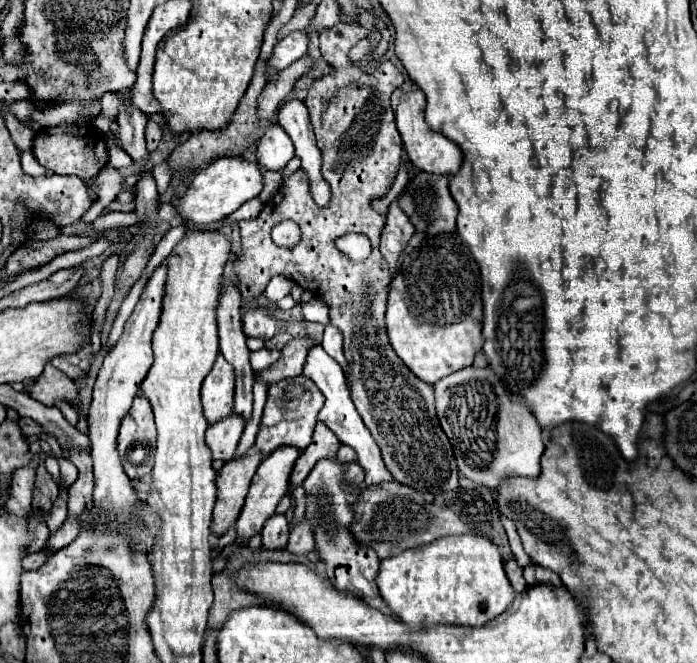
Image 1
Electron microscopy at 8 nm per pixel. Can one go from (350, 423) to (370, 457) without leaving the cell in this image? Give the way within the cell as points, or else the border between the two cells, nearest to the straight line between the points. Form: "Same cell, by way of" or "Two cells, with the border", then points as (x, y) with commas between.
Same cell, by way of (369, 457)

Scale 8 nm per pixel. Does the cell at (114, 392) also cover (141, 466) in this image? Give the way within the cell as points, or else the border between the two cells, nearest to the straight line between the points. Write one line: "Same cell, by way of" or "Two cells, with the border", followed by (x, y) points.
Two cells, with the border (131, 480), (122, 468), (117, 451), (117, 439), (122, 418), (130, 411), (134, 398), (140, 394)

